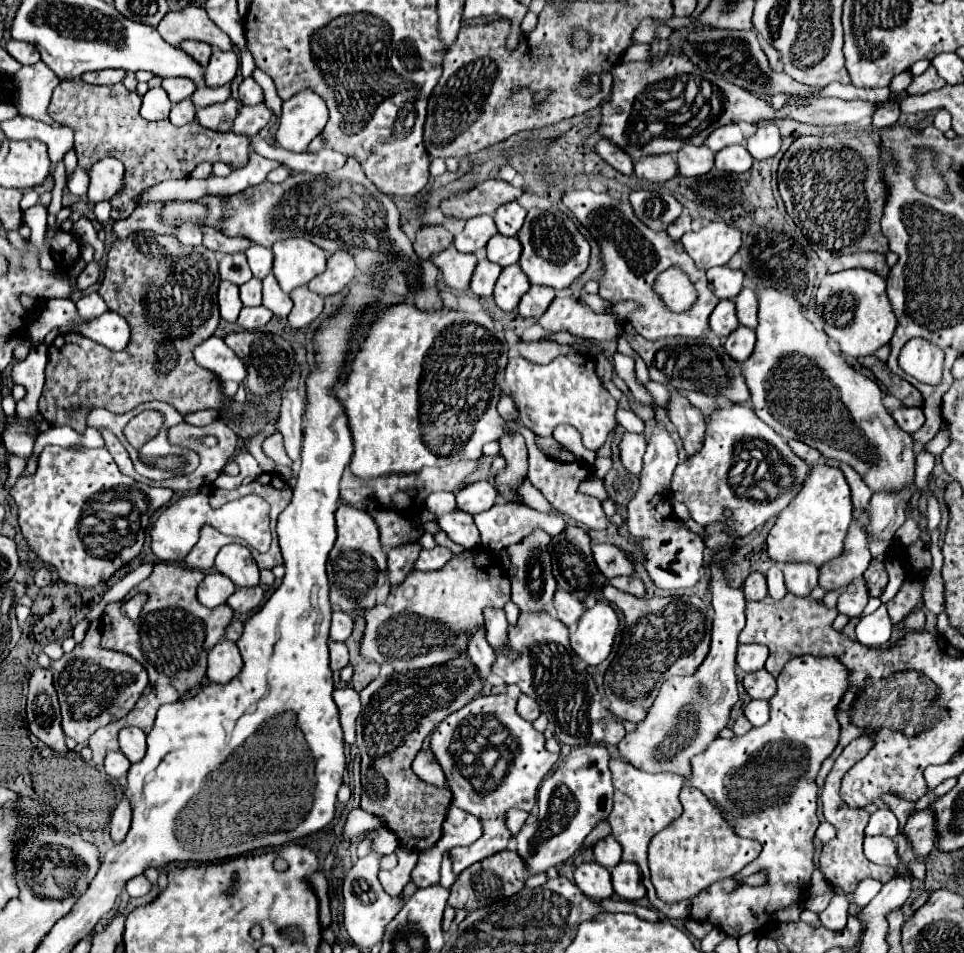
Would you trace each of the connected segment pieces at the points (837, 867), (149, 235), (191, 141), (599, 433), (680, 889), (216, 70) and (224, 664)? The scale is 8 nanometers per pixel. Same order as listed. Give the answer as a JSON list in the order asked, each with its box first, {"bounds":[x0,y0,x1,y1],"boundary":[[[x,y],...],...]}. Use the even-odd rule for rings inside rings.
[{"bounds":[820,735,894,895],"boundary":[[[862,735],[858,739],[854,739],[850,745],[844,747],[844,751],[840,753],[840,757],[836,759],[832,771],[828,773],[826,777],[826,783],[822,787],[822,809],[824,809],[824,817],[828,823],[832,823],[836,829],[838,829],[838,835],[828,841],[824,847],[822,847],[822,853],[820,853],[820,871],[824,873],[824,877],[838,889],[842,889],[846,895],[848,893],[854,893],[856,891],[856,885],[862,881],[862,879],[878,879],[882,883],[890,881],[890,877],[894,877],[894,869],[892,867],[878,867],[874,863],[870,863],[864,853],[862,853],[862,841],[864,841],[864,827],[866,827],[866,821],[868,821],[868,813],[864,809],[850,809],[842,799],[840,799],[840,787],[842,783],[842,777],[846,775],[846,771],[856,765],[858,759],[862,759],[870,747],[874,743],[870,741],[870,737]]]},{"bounds":[38,231,224,431],"boundary":[[[134,231],[126,239],[114,239],[98,293],[112,311],[124,315],[130,323],[130,343],[118,353],[108,353],[106,347],[79,333],[58,335],[48,347],[46,383],[38,405],[40,415],[52,427],[68,425],[82,431],[86,417],[98,407],[126,413],[148,401],[166,401],[182,415],[210,407],[224,411],[220,407],[224,399],[220,381],[192,357],[194,347],[218,327],[218,285],[216,255],[204,247],[178,245],[174,237],[154,231]],[[172,261],[186,261],[186,271],[178,271]]]},{"bounds":[48,81,250,219],"boundary":[[[62,81],[52,95],[48,115],[74,129],[74,149],[78,155],[78,165],[82,169],[90,169],[96,161],[104,157],[116,157],[124,163],[124,185],[120,193],[112,197],[112,219],[126,219],[134,207],[136,197],[144,187],[166,179],[184,179],[188,177],[200,161],[224,161],[234,167],[242,167],[248,161],[250,141],[244,135],[234,131],[208,131],[200,127],[196,121],[174,127],[168,119],[150,123],[138,115],[140,95],[128,91],[122,83],[116,85],[88,85],[84,81]],[[196,135],[206,135],[208,141],[196,141]]]},{"bounds":[502,357,618,451],"boundary":[[[516,357],[506,365],[506,381],[502,387],[510,393],[520,411],[520,423],[540,437],[552,435],[558,425],[572,425],[580,431],[584,447],[596,451],[604,445],[608,433],[616,427],[618,401],[602,387],[596,377],[594,363],[570,361],[570,357],[556,357],[548,365],[532,365]]]},{"bounds":[648,783,760,903],"boundary":[[[684,783],[680,801],[684,807],[682,817],[658,833],[650,842],[648,851],[652,885],[656,895],[666,903],[692,899],[712,883],[734,877],[744,865],[760,855],[760,843],[732,833],[732,827],[724,821],[722,813],[704,797],[702,791]]]},{"bounds":[206,49,238,87],"boundary":[[[214,49],[210,63],[206,65],[206,85],[220,87],[234,79],[238,71],[238,55],[234,51]]]},{"bounds":[206,641,242,683],"boundary":[[[220,641],[216,643],[208,653],[208,667],[206,677],[212,683],[228,683],[236,673],[242,669],[242,657],[232,641]]]}]

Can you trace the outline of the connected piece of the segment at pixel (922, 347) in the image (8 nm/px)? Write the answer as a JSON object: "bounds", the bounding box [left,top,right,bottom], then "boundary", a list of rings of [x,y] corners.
{"bounds":[898,339,944,385],"boundary":[[[910,339],[898,357],[898,365],[904,373],[912,375],[918,381],[937,385],[943,373],[944,352],[926,339]]]}

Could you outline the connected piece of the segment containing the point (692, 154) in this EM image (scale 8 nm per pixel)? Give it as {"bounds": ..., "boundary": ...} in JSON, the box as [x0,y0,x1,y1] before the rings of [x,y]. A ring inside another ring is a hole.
{"bounds":[676,145,714,177],"boundary":[[[684,145],[676,153],[678,173],[684,177],[698,177],[714,167],[714,153],[706,145]]]}

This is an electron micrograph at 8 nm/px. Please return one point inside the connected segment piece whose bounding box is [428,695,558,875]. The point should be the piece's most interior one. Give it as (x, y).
(487, 736)

